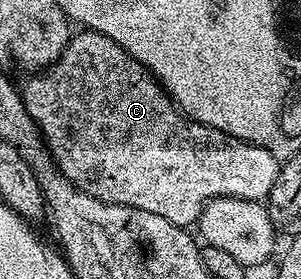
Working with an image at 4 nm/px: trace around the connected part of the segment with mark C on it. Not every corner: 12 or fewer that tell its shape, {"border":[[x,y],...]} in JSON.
{"border":[[102,33],[19,89],[57,170],[192,226],[274,153],[177,108]]}

